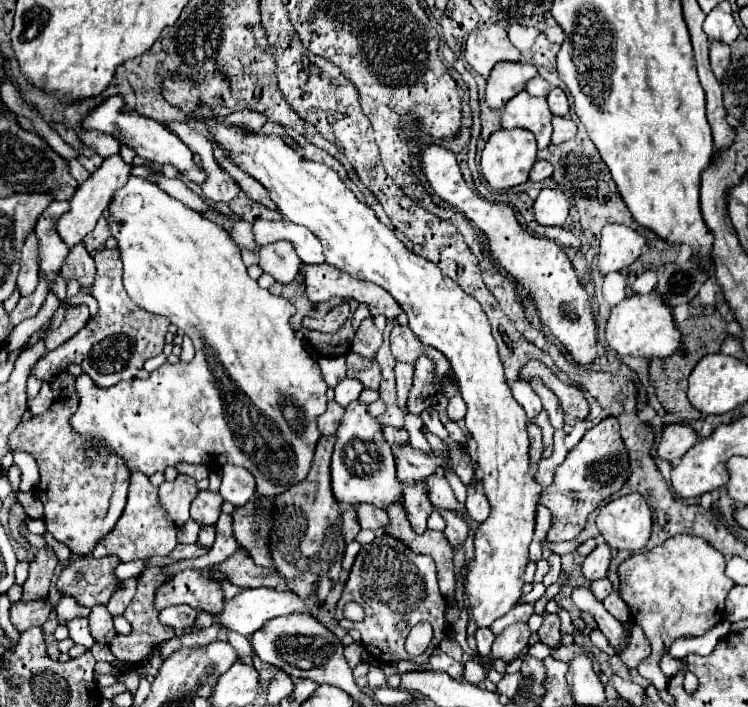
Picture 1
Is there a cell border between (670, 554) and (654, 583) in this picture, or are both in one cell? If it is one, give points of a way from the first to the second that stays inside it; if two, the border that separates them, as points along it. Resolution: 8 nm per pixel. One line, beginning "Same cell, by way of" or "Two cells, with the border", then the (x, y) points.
Same cell, by way of (663, 571)

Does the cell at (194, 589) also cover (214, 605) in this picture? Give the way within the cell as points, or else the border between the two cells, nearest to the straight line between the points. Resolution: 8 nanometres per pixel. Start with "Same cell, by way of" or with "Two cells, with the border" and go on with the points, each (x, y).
Same cell, by way of (195, 586)

